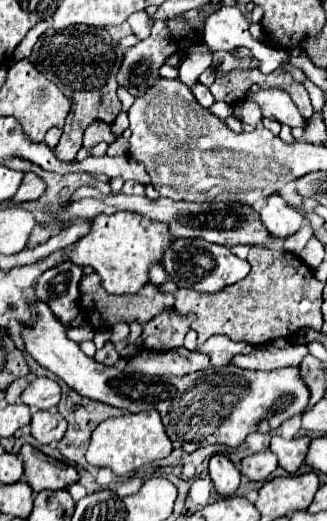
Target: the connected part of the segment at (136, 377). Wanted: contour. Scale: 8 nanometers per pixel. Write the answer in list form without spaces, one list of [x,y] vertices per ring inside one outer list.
[[[35,303],[33,311],[37,321],[31,327],[23,327],[21,333],[27,351],[39,365],[63,379],[81,397],[101,401],[129,413],[139,413],[141,409],[157,409],[169,439],[177,439],[187,453],[213,443],[235,449],[245,441],[249,433],[267,433],[269,429],[277,429],[283,421],[307,409],[309,391],[299,377],[299,369],[287,367],[275,371],[243,371],[235,365],[227,365],[195,371],[185,377],[131,373],[123,361],[113,367],[105,367],[87,357],[75,341],[67,339],[67,327],[53,317],[45,303]]]

